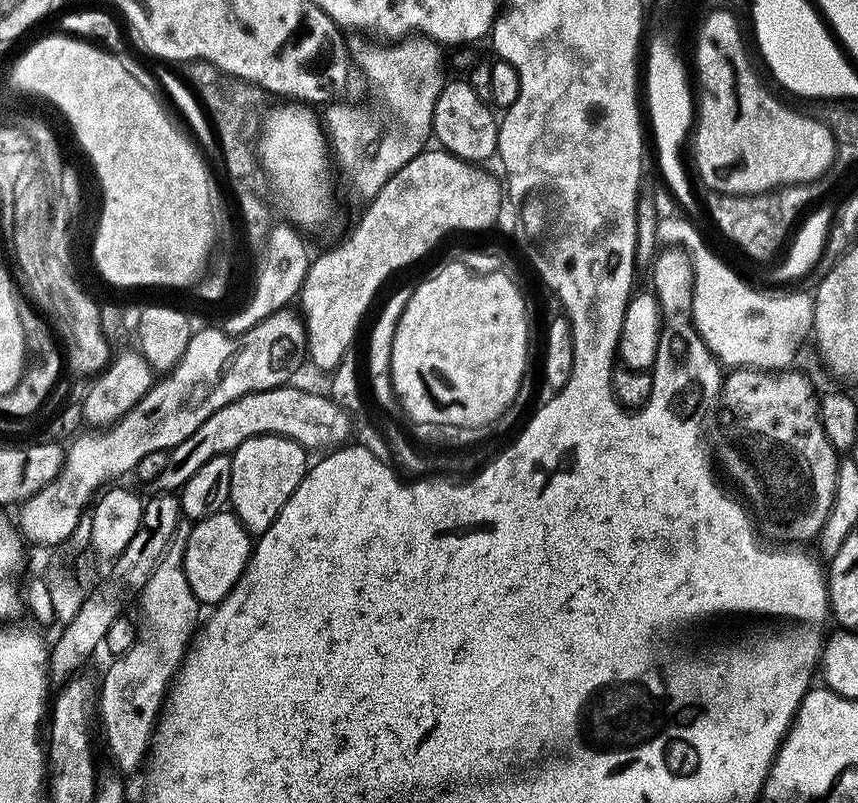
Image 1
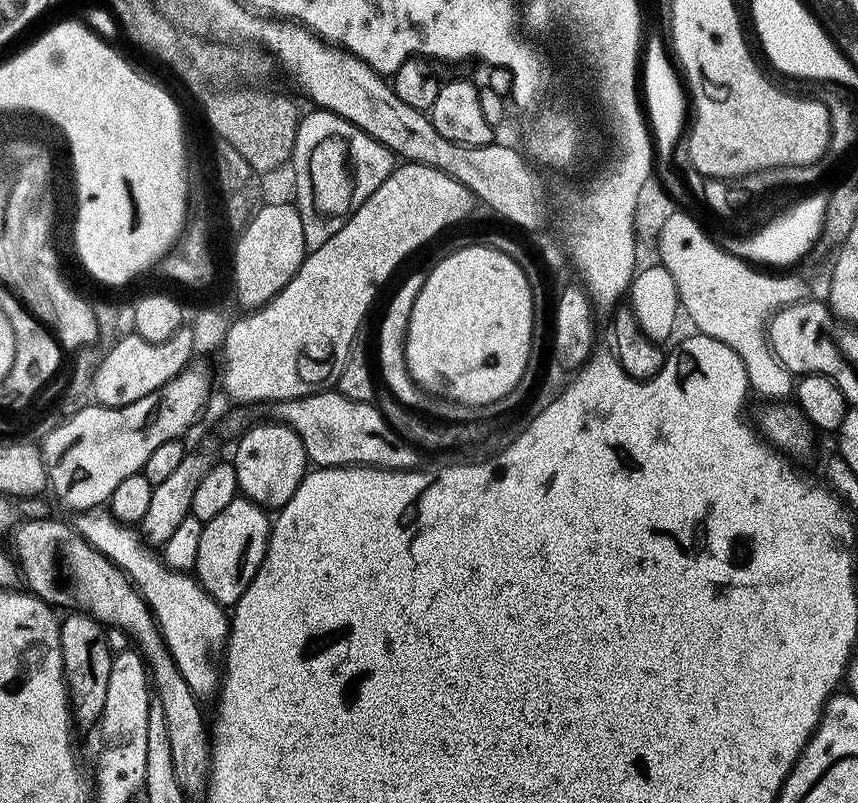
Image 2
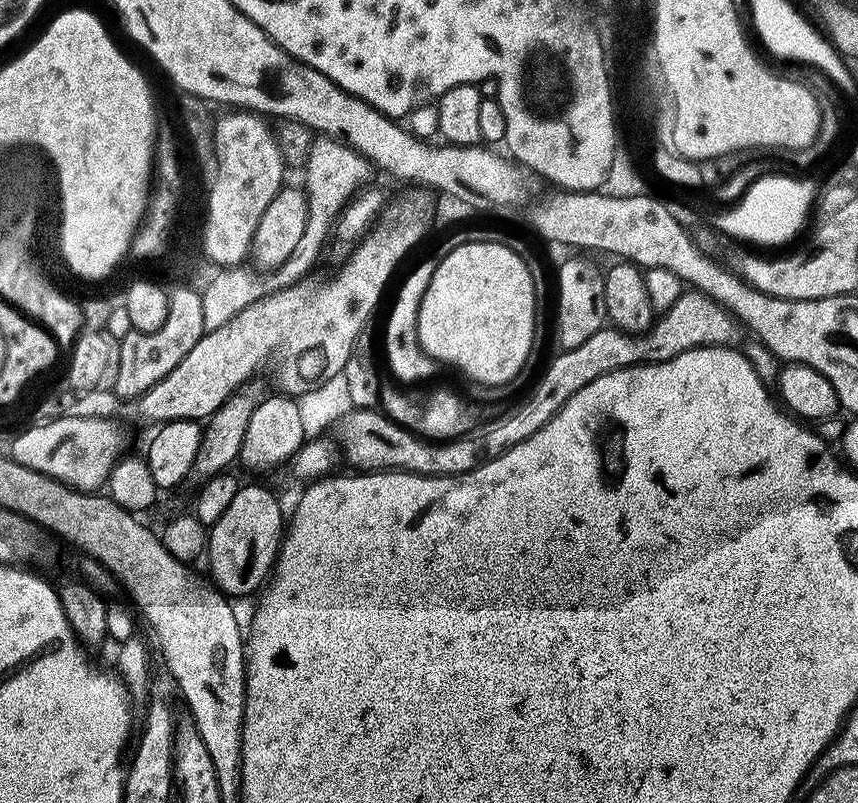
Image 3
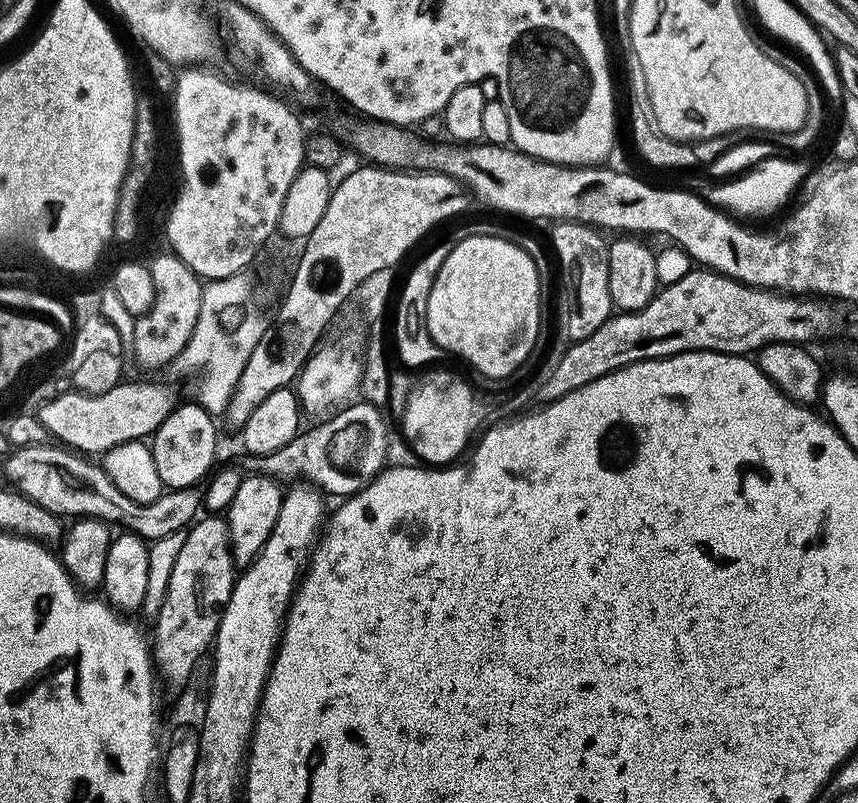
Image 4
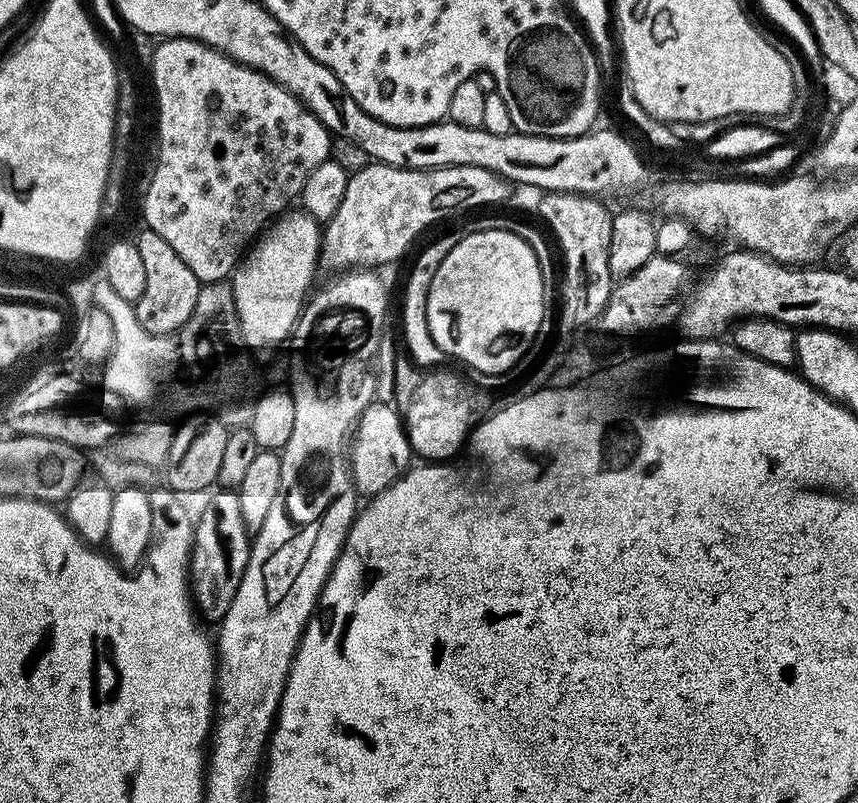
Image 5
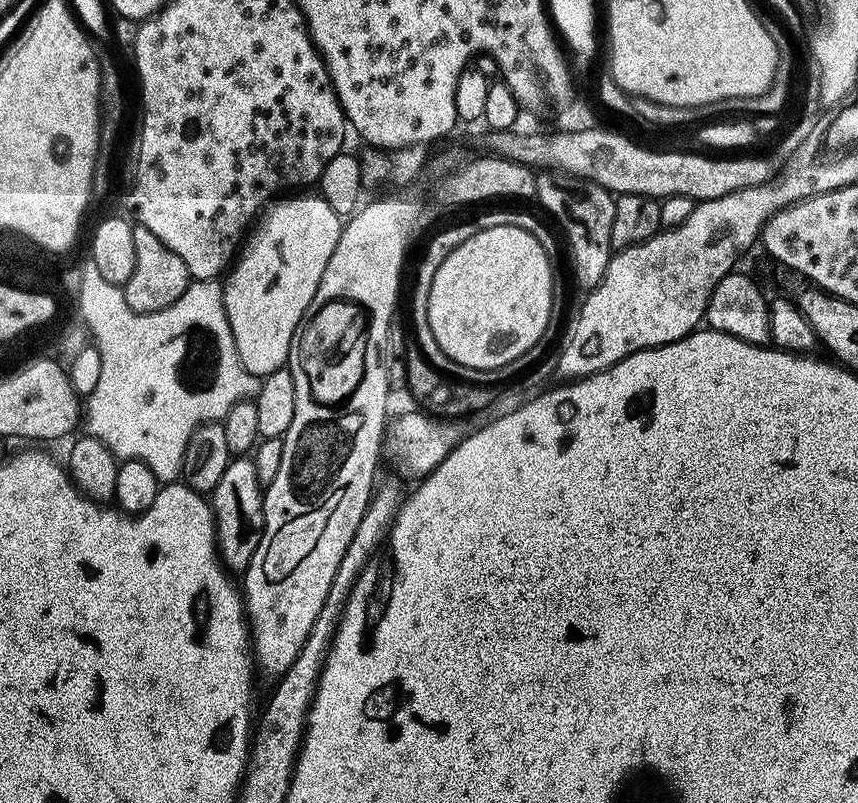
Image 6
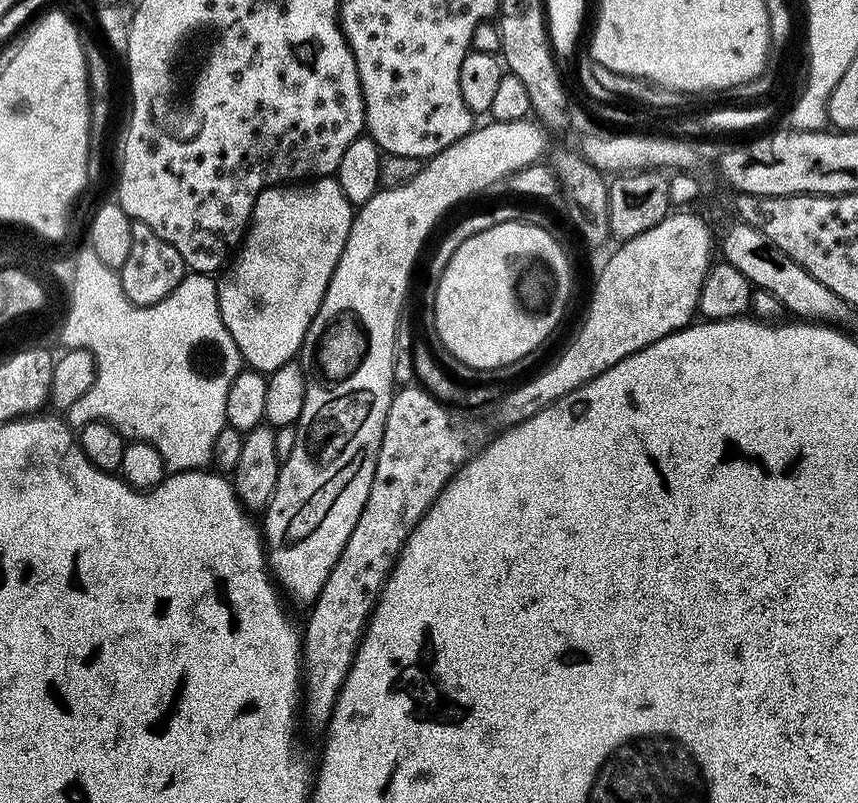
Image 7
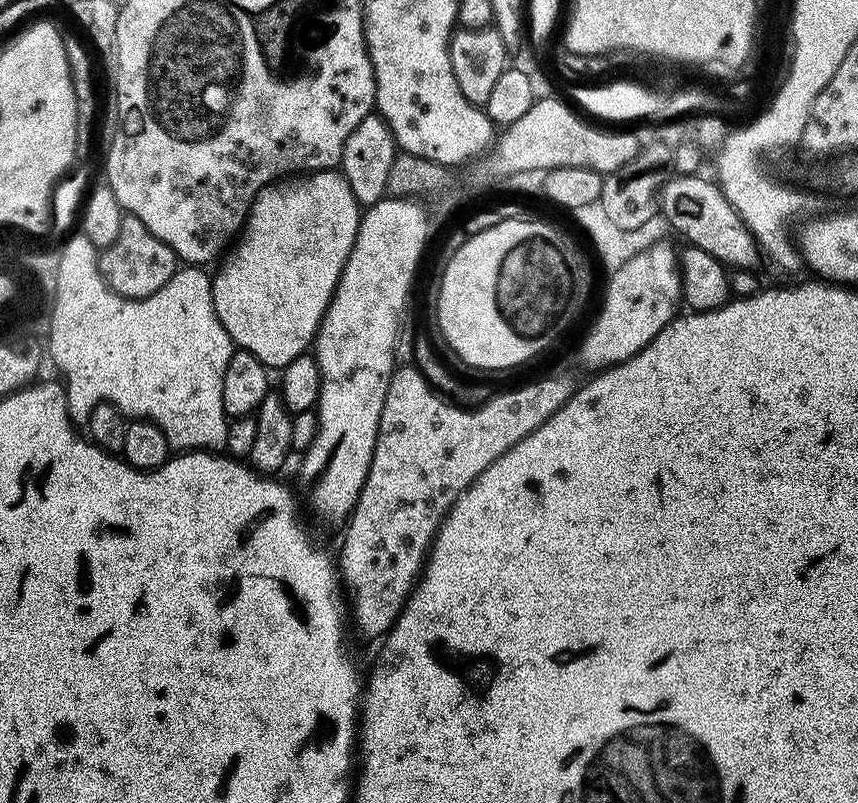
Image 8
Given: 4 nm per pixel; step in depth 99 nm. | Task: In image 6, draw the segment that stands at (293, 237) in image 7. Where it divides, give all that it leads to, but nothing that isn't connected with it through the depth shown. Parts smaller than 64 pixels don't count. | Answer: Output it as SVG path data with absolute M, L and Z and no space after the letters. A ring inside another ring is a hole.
M308 194L285 195L271 201L261 211L227 273L228 280L223 281L224 309L238 346L238 358L242 358L242 366L246 366L248 373L257 378L287 365L292 335L318 290L318 282L322 282L322 270L326 270L326 262L330 262L330 254L334 254L342 231L341 216L324 196L304 195Z

